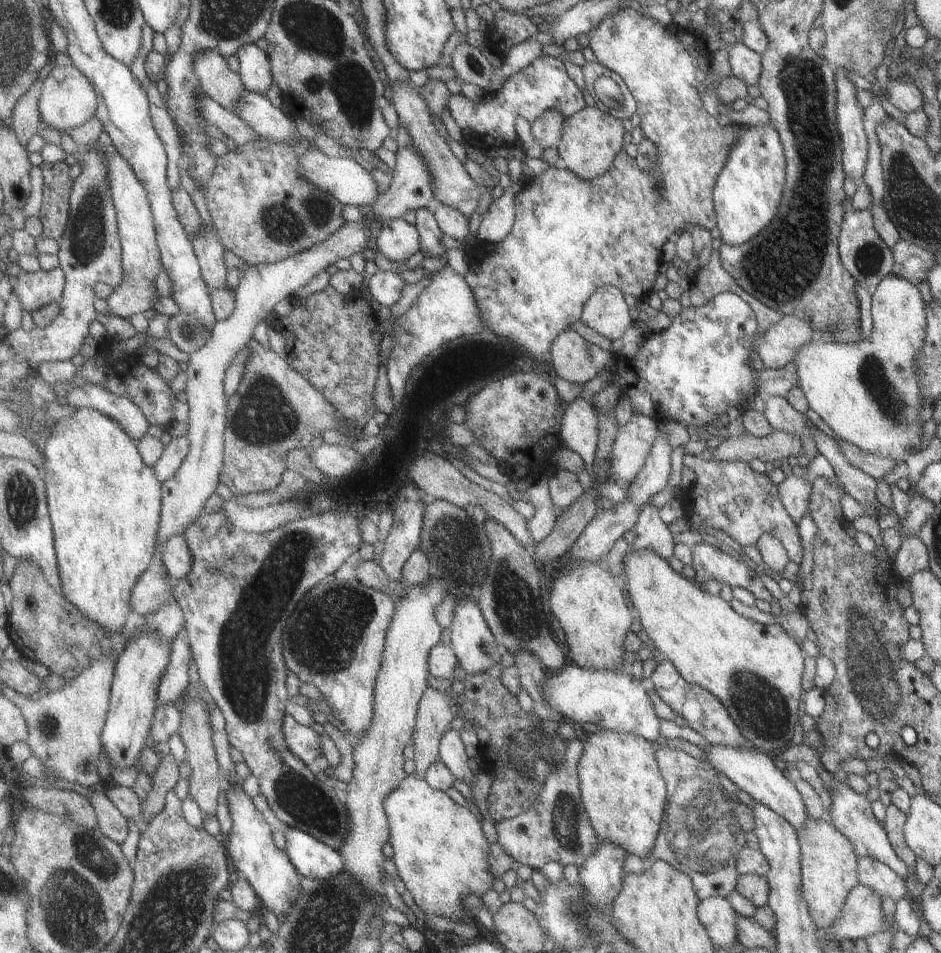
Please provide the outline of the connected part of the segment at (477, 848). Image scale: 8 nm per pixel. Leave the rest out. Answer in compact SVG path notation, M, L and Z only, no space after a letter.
M415 773L407 776L386 798L393 860L407 886L407 895L426 912L459 923L474 922L472 910L468 910L466 904L468 894L482 896L494 884L494 876L488 868L491 845L484 838L472 807L453 802L448 792L435 789Z

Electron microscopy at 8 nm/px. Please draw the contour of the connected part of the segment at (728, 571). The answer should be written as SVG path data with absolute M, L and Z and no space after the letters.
M695 541L689 545L692 551L692 568L696 572L698 584L710 582L710 579L717 580L732 588L748 590L756 600L772 600L770 590L764 586L748 561L736 561L732 556L705 542Z

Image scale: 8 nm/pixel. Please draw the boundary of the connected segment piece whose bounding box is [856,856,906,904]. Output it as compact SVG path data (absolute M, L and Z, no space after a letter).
M864 856L857 863L857 877L860 884L868 886L880 900L892 898L895 904L905 896L905 882L886 864Z

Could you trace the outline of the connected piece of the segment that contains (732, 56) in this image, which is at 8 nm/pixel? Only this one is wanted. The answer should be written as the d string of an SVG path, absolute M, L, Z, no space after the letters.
M737 41L728 46L727 50L732 75L740 78L746 85L756 85L762 73L760 54L749 50L742 42Z

